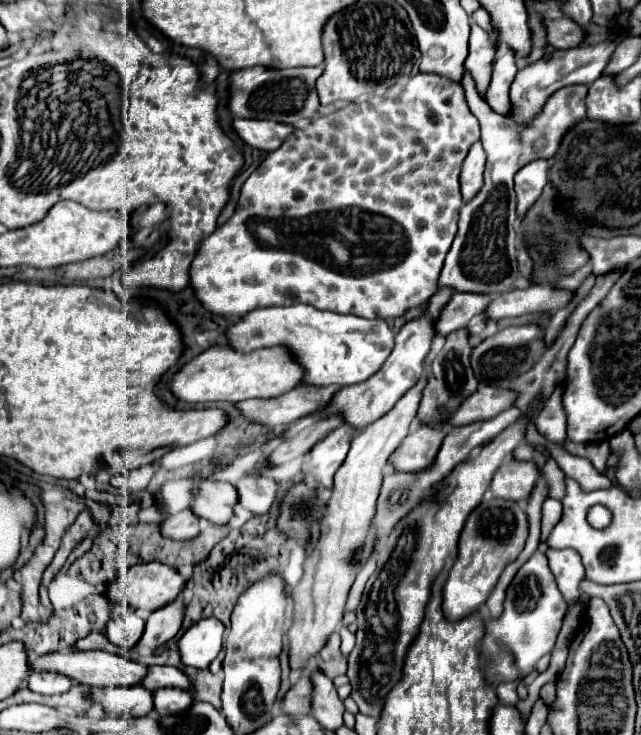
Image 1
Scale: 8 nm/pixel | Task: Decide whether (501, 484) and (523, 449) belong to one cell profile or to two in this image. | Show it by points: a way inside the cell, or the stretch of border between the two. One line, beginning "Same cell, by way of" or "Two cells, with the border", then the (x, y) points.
Two cells, with the border (512, 458), (521, 461), (535, 460), (537, 461), (538, 468), (541, 470)

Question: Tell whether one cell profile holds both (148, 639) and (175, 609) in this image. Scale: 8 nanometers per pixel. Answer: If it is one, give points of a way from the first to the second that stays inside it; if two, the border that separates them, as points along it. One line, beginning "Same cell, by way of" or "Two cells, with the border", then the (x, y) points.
Same cell, by way of (154, 623)

